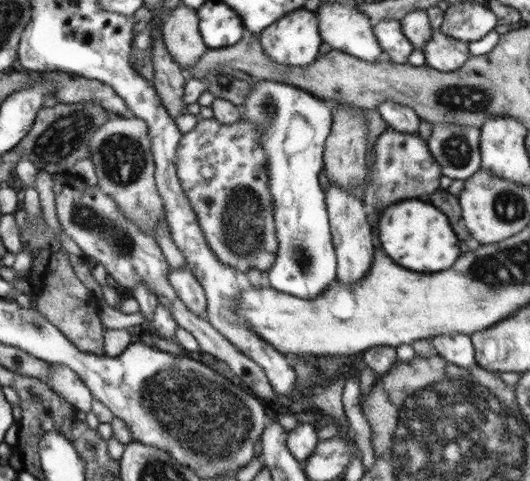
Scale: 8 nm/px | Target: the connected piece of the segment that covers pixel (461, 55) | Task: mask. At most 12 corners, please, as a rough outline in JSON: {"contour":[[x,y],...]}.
{"contour":[[441,31],[422,51],[426,65],[460,69],[471,56],[468,42]]}

